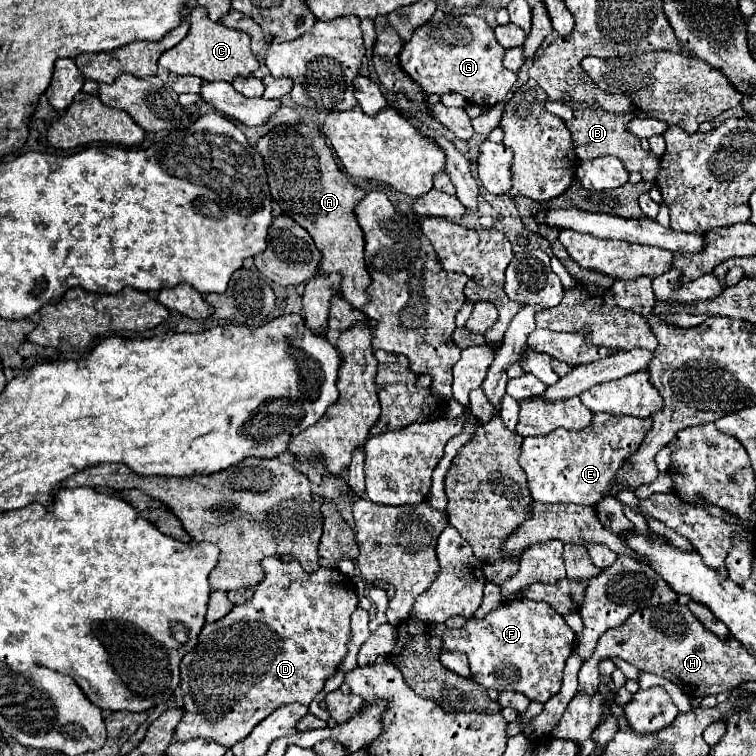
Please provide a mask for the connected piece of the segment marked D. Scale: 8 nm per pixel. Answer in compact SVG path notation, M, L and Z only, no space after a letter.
M277 556L265 558L263 568L265 578L257 584L253 598L235 606L225 618L205 624L199 634L199 644L183 658L181 690L185 716L175 730L179 742L205 738L231 748L247 738L247 734L277 708L293 702L309 706L347 654L349 616L359 604L355 590L351 590L351 578L329 568L307 574L299 568L297 560L285 562Z

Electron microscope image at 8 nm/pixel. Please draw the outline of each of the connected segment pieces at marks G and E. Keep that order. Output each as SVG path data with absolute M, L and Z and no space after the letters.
M437 10L427 24L415 28L411 40L399 52L399 64L427 94L457 92L471 104L493 106L505 100L509 88L517 82L517 74L501 64L503 56L505 48L497 44L493 28L483 18L475 14L445 16L443 10Z
M597 412L593 414L591 424L579 432L553 430L545 436L525 438L519 464L527 474L533 500L543 504L575 502L595 506L607 492L613 494L613 488L617 488L615 476L619 468L631 454L637 452L651 426L651 418L611 416L609 412Z

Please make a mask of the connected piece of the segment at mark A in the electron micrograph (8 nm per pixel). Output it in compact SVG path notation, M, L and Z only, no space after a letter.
M313 122L275 126L257 140L257 150L265 160L273 200L311 234L317 250L323 254L321 272L341 274L341 296L349 300L353 308L361 308L367 302L365 288L369 284L369 272L363 260L365 236L355 216L355 204L359 204L367 192L357 188L349 176L339 170L331 148Z

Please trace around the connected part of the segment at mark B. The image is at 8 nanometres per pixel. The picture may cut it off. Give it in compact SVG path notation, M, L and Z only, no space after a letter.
M575 104L573 120L567 120L565 126L573 136L573 146L575 146L579 160L593 160L593 158L611 154L623 162L627 172L641 172L645 182L653 182L659 172L659 158L651 152L645 152L641 148L639 138L627 130L627 122L631 122L633 118L635 118L635 110L629 110L625 114L609 114L597 104L593 104L593 106Z

